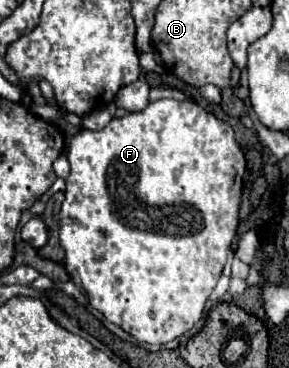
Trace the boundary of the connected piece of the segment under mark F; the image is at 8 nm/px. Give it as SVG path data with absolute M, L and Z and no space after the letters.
M159 99L149 103L143 111L127 113L121 119L111 119L111 123L101 131L79 131L69 139L67 159L71 165L71 173L67 177L65 201L59 213L59 239L65 249L65 269L69 277L81 287L89 299L89 303L105 315L107 321L115 323L131 337L143 343L169 343L175 337L189 331L203 315L203 307L211 291L215 289L223 265L227 261L227 253L231 249L233 237L239 225L239 205L241 205L241 179L245 173L245 155L235 141L231 125L217 119L213 113L205 111L193 101L175 101L175 99Z

